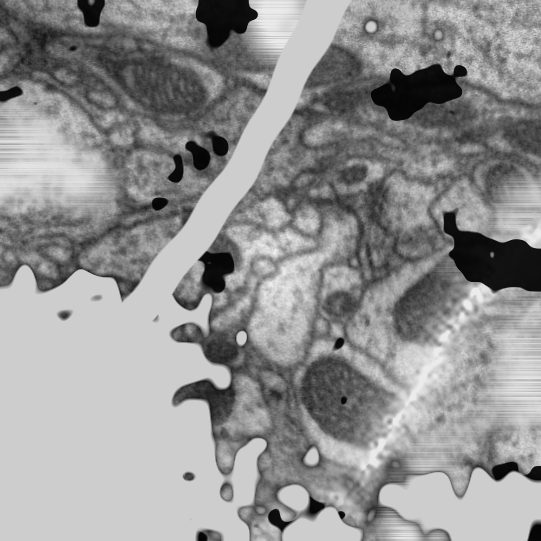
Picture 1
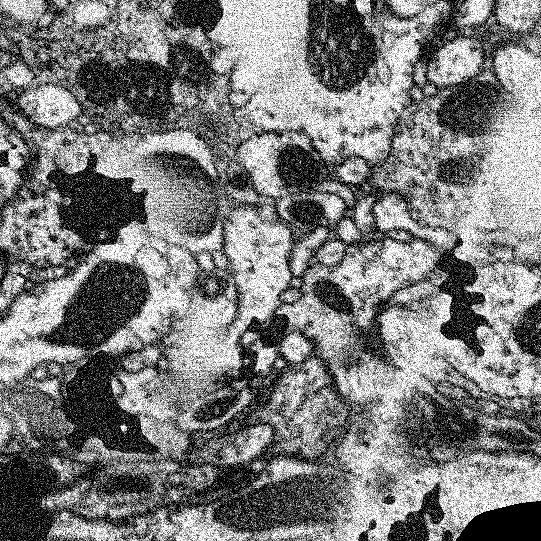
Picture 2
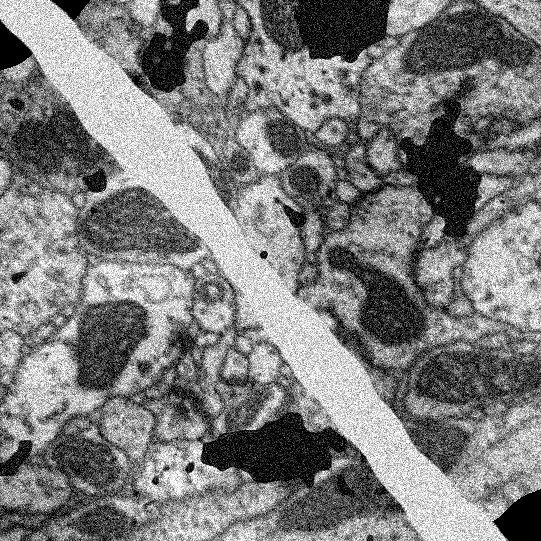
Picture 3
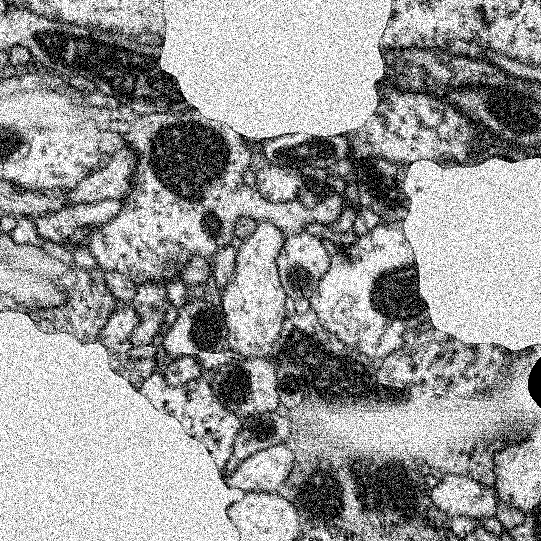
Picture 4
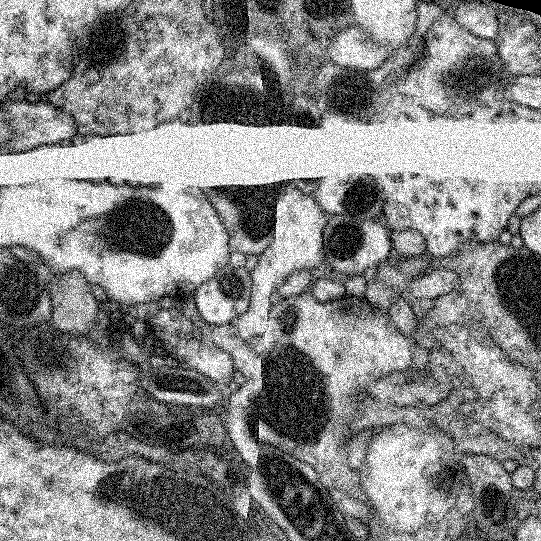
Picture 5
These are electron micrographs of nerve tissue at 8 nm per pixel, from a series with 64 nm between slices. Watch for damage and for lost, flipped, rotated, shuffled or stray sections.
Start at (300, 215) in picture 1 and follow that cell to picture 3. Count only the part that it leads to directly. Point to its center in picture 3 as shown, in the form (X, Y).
(263, 361)

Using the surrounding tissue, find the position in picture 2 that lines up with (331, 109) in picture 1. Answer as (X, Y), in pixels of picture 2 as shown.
(242, 467)

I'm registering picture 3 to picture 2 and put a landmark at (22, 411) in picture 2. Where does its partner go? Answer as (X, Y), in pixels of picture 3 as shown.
(68, 464)

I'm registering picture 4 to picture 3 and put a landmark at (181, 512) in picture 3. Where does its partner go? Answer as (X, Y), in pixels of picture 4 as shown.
(424, 90)

